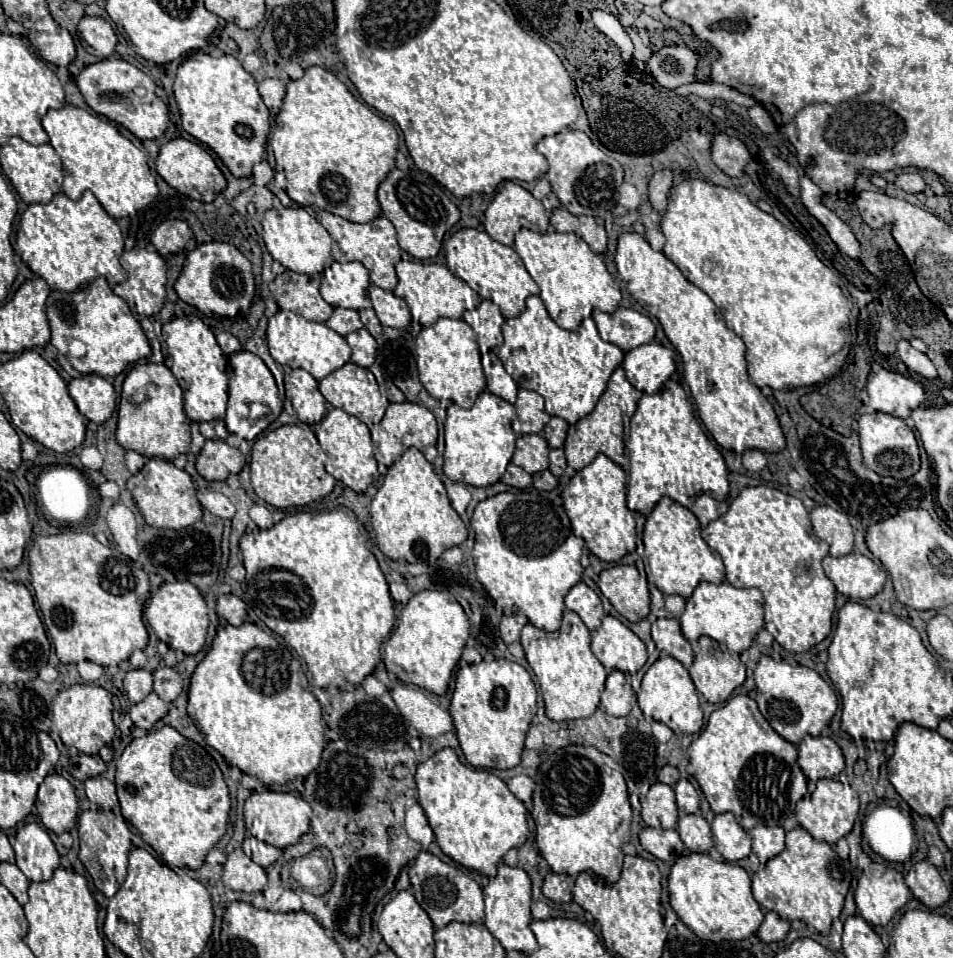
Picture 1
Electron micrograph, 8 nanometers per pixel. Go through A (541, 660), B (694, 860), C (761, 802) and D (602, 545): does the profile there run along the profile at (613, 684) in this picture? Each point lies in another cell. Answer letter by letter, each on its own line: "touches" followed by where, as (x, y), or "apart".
A: touches (602, 689)
B: apart
C: apart
D: apart

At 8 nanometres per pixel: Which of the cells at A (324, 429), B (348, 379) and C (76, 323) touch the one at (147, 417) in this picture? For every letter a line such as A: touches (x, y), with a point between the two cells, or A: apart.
A: apart
B: apart
C: touches (137, 363)

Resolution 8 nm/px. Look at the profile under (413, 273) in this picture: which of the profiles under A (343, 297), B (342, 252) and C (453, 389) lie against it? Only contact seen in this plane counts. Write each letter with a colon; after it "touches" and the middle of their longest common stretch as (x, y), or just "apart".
A: apart
B: touches (396, 274)
C: touches (441, 318)

